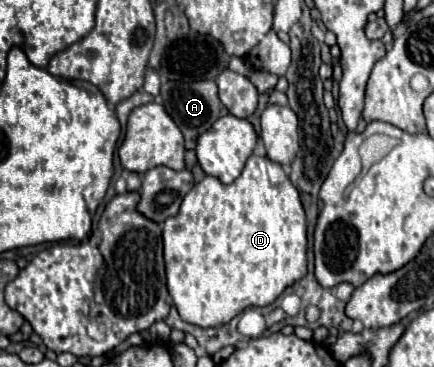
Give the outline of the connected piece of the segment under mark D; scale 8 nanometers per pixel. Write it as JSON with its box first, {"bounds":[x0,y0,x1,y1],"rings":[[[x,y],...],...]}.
{"bounds":[163,156,307,328],"rings":[[[249,156],[241,176],[231,184],[221,184],[205,176],[183,198],[177,216],[163,226],[167,290],[181,318],[201,328],[217,328],[251,306],[271,304],[285,288],[307,274],[307,222],[299,192],[283,172],[281,164],[267,156]]]}

